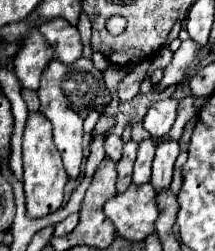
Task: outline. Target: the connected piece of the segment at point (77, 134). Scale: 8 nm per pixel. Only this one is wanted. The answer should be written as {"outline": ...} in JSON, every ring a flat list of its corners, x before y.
{"outline":[[79,58,77,62,65,66,59,60,53,60,49,68,43,72,41,86,37,90,41,108,39,112,51,122,53,126,53,142,63,156,65,170,69,178,77,178,81,174,83,162,83,122,89,110,101,110,103,104,109,102,109,90,103,84,101,72,93,66,91,60]]}

